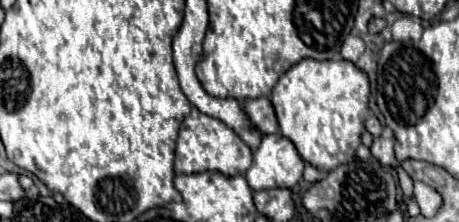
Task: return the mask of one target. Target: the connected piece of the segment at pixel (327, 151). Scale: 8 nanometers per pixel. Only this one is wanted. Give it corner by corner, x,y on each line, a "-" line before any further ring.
302,59
292,65
272,89
272,105
278,115
282,135
296,145
306,163
324,173
354,159
354,153
360,145
360,135
364,133
368,101
368,75
346,59

